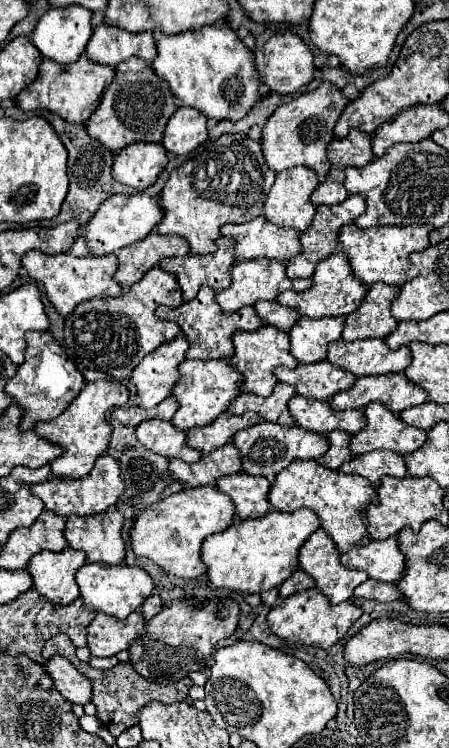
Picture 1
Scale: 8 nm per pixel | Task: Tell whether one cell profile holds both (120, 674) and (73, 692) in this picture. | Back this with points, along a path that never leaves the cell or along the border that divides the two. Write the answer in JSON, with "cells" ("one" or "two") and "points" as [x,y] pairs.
{"cells":"two","points":[[46,660],[52,656],[60,655],[72,662],[78,669],[78,672],[81,672],[92,683],[91,701]]}

